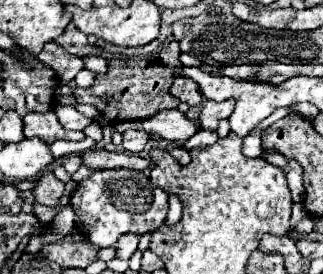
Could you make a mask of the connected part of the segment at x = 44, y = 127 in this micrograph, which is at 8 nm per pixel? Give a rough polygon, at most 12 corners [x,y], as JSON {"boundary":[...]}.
{"boundary":[[53,110],[31,112],[23,118],[25,138],[83,140],[83,132],[69,132]]}

